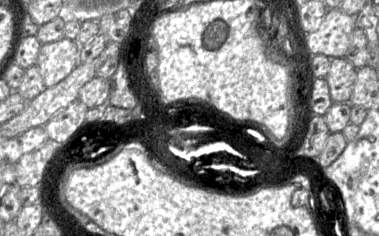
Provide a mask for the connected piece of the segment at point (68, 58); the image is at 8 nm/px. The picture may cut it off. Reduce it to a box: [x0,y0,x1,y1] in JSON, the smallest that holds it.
[36,38,80,88]

